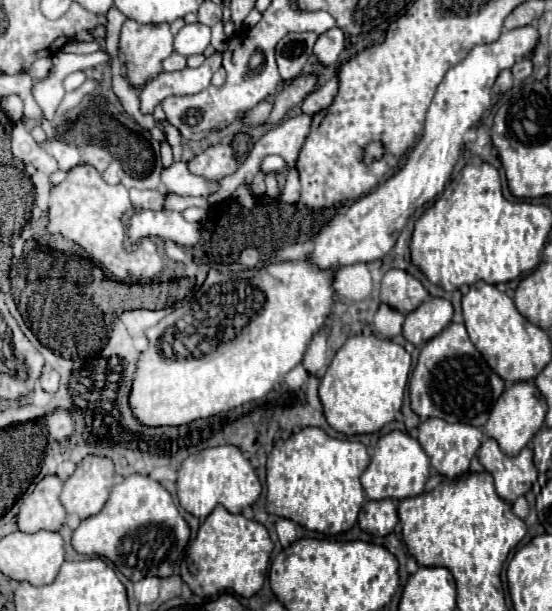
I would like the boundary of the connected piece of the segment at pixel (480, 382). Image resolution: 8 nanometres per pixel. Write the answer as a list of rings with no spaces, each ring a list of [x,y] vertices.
[[[452,322],[422,346],[408,392],[412,410],[420,416],[422,422],[426,418],[442,418],[450,422],[474,424],[482,430],[488,422],[492,406],[504,392],[504,380],[474,348],[464,324]]]

